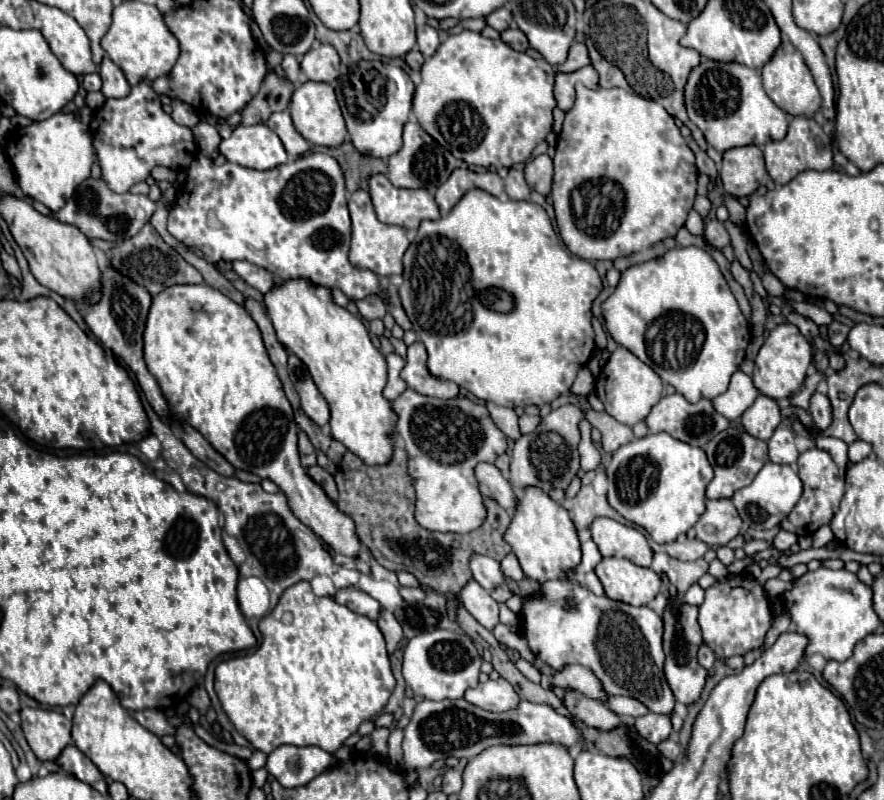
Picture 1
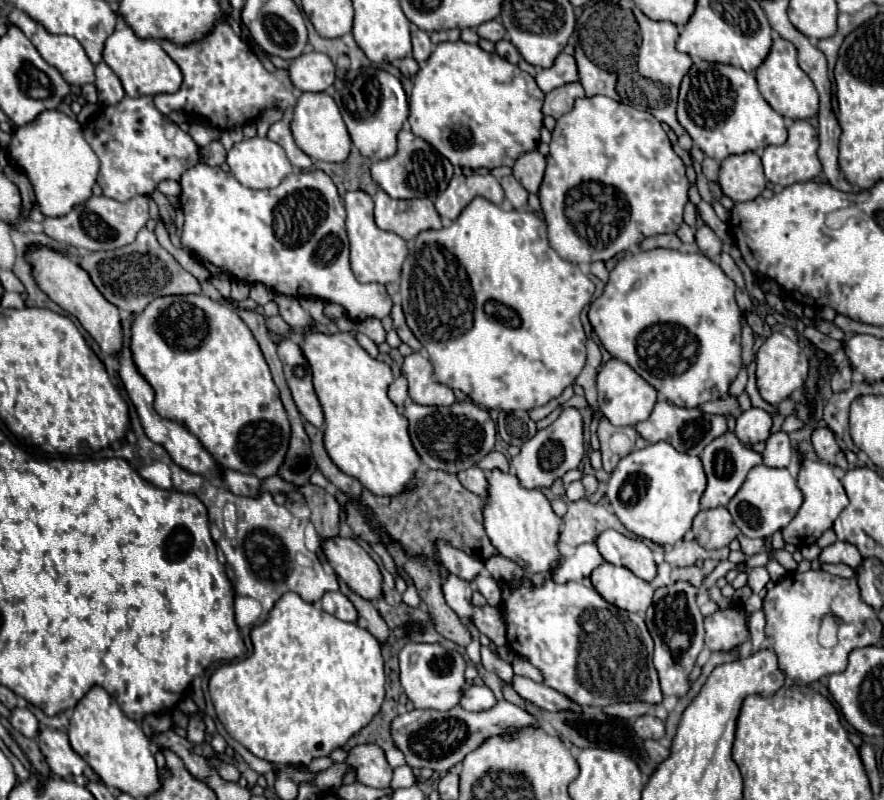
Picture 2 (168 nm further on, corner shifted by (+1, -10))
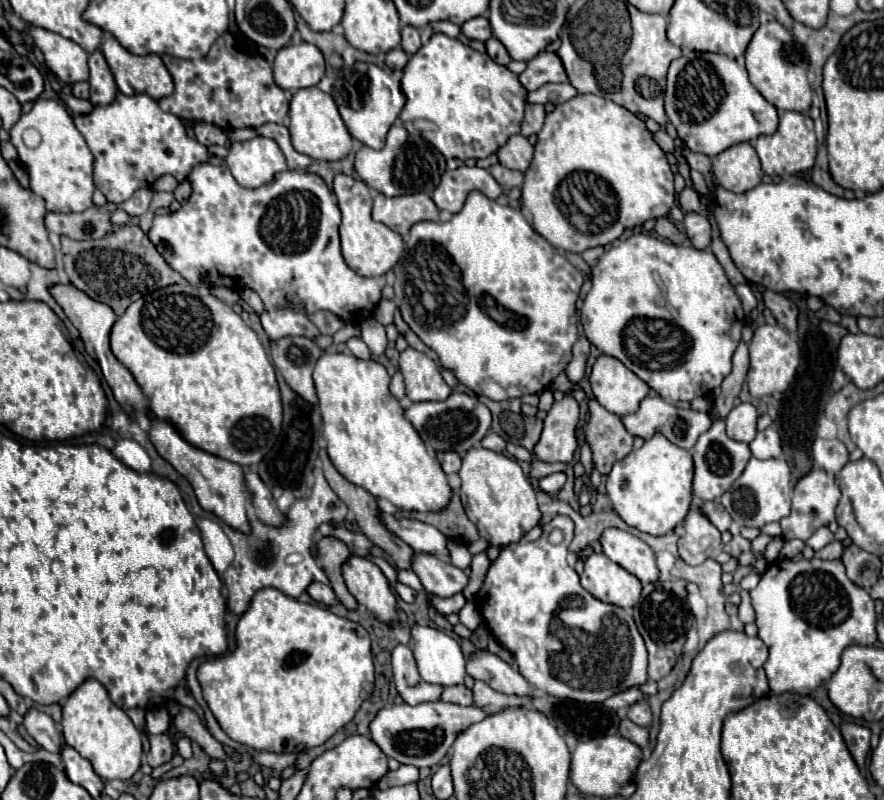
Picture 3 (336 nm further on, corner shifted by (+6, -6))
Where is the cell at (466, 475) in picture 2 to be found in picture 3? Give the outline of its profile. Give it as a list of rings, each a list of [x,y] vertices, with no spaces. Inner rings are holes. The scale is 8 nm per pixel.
[[[439,452],[437,458],[445,474],[457,474],[461,470],[461,456],[457,452]]]

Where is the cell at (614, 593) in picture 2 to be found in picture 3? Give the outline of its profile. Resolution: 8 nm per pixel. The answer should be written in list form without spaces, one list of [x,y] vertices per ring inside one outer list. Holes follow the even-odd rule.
[[[591,554],[585,560],[585,572],[581,584],[601,602],[609,602],[621,608],[633,608],[641,596],[641,582],[629,574],[623,566],[611,562],[605,554]]]

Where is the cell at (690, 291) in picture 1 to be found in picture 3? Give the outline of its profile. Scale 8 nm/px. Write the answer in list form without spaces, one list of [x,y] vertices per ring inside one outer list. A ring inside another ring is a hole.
[[[637,234],[613,244],[591,272],[593,286],[581,306],[581,324],[587,340],[603,354],[621,360],[663,400],[691,402],[697,396],[709,396],[731,372],[731,356],[741,340],[743,308],[713,252]]]

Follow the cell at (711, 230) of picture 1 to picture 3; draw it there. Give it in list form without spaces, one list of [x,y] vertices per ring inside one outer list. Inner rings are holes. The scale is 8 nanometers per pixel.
[[[691,212],[685,216],[685,230],[687,236],[697,250],[705,250],[711,244],[711,224],[703,214]]]

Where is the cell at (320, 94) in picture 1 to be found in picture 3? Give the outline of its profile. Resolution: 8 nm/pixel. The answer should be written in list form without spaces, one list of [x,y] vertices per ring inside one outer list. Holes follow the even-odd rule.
[[[317,86],[301,88],[293,94],[289,106],[289,118],[291,118],[289,132],[291,132],[293,148],[297,148],[297,152],[307,154],[313,160],[341,160],[351,152],[353,138],[347,132],[333,98],[321,92]]]

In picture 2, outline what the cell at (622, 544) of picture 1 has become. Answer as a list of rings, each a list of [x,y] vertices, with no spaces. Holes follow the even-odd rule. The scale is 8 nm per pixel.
[[[606,530],[598,536],[596,544],[606,562],[624,566],[646,582],[656,578],[656,562],[652,550],[644,542],[628,538],[616,530]]]

